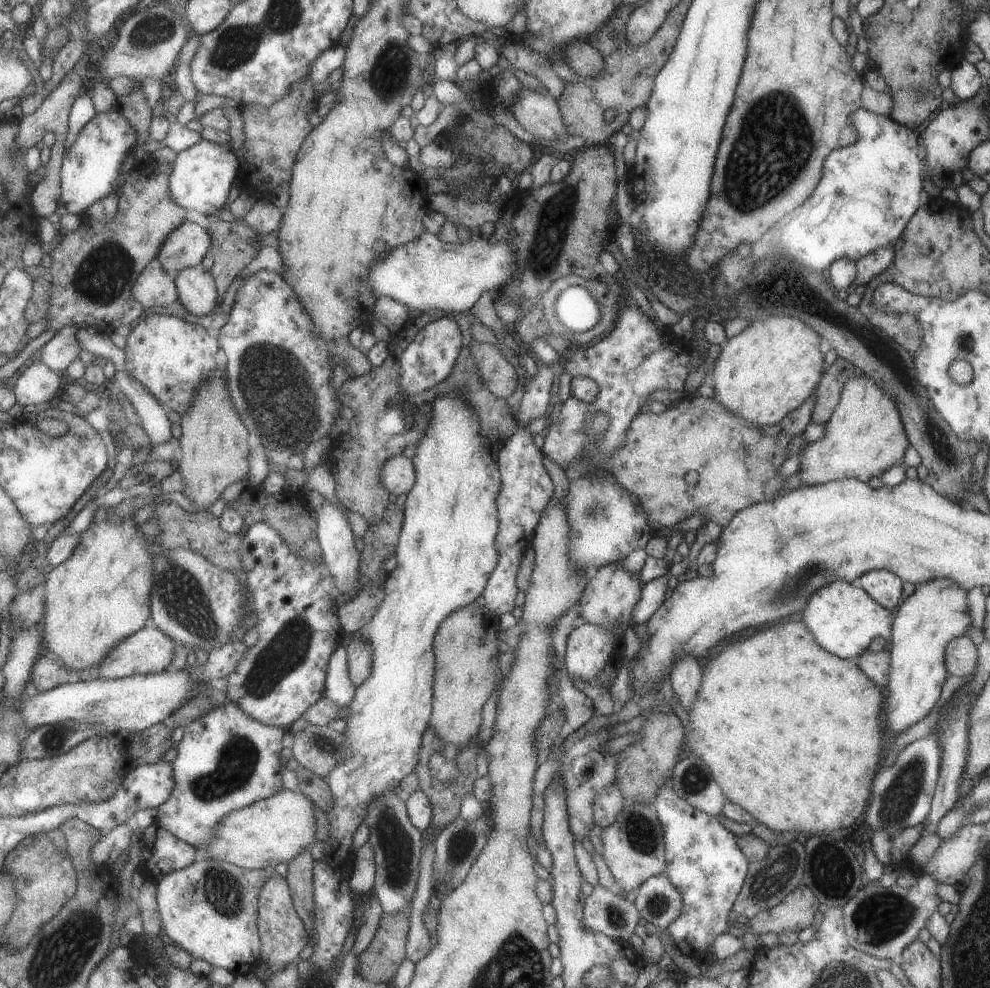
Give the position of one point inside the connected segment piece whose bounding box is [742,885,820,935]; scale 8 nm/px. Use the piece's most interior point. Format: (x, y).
(796, 912)

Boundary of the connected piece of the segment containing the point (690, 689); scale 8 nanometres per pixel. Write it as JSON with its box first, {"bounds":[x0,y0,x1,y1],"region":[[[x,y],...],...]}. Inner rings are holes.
{"bounds":[670,654,703,711],"region":[[[692,654],[676,656],[670,680],[676,698],[686,711],[692,708],[692,704],[694,704],[694,700],[698,696],[703,676],[702,666]]]}

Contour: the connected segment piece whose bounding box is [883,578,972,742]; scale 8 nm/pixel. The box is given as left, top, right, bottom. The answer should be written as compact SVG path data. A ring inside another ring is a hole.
M948 578L918 582L914 592L896 608L893 636L889 642L890 674L885 688L884 720L890 742L899 733L928 716L940 698L944 682L950 676L946 668L946 647L957 636L967 634L972 624L968 591Z

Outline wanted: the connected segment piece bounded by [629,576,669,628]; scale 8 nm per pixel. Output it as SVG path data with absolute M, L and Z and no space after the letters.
M661 576L643 585L641 600L633 612L630 627L648 622L648 619L656 612L656 609L666 600L669 576Z

